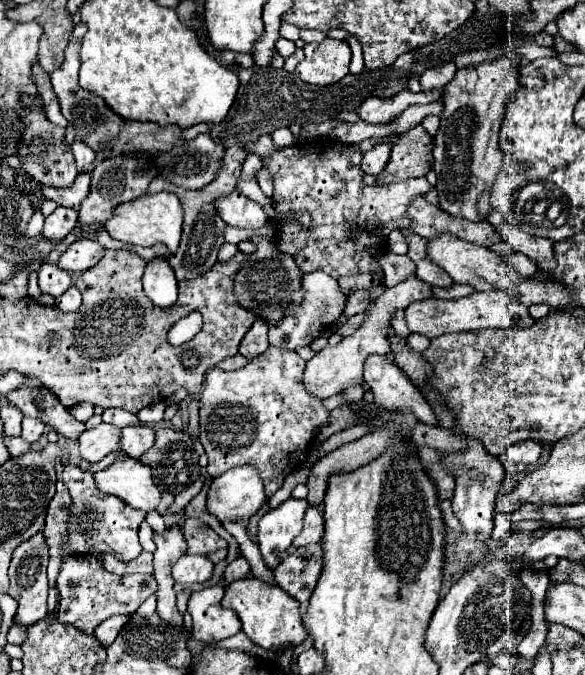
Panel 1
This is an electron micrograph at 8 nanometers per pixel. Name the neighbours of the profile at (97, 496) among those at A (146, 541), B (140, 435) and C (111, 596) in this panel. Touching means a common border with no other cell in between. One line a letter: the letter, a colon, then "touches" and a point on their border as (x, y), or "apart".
A: touches (138, 536)
B: apart
C: touches (82, 554)

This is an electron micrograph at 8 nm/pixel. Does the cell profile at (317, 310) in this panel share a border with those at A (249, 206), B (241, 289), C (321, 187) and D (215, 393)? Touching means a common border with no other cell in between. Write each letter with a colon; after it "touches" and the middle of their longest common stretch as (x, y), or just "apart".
A: apart
B: touches (283, 317)
C: touches (319, 270)
D: touches (282, 347)

